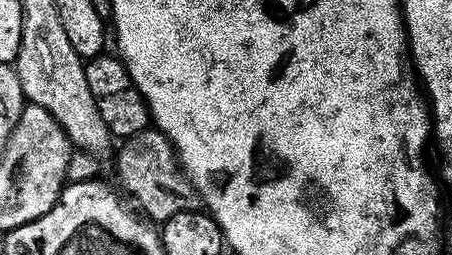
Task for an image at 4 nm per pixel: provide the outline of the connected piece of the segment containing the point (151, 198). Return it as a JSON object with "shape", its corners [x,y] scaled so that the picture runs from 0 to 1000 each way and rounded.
{"shape":[[[345,502],[310,510],[308,522],[274,545],[257,576],[257,604],[259,698],[268,710],[270,737],[290,773],[303,776],[305,800],[312,804],[310,835],[323,859],[354,878],[378,847],[396,847],[396,831],[423,831],[447,804],[445,773],[403,667],[381,565],[354,510]]]}

